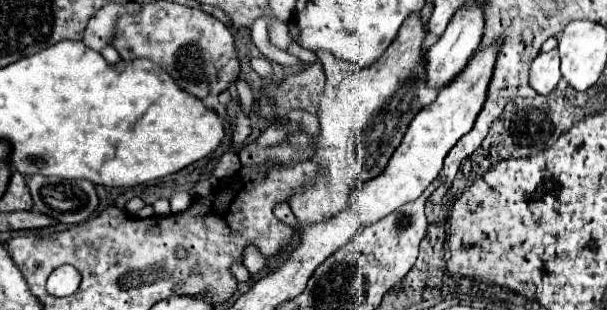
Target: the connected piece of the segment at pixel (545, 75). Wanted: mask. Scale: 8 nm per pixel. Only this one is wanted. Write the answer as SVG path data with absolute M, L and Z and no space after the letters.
M553 49L549 53L539 53L529 69L529 85L539 95L549 95L559 79L561 79L559 51Z

